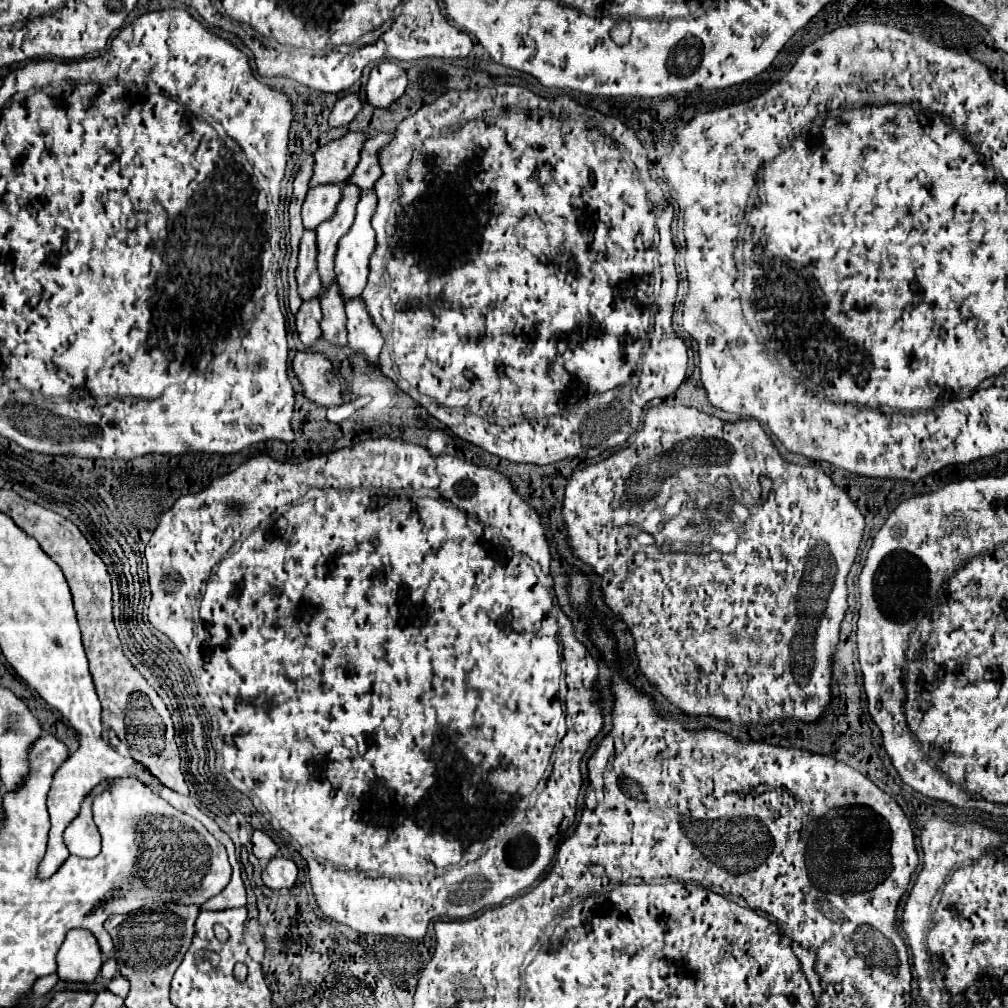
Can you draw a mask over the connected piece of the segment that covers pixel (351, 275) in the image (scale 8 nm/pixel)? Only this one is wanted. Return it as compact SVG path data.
M372 189L372 191L368 191L368 195L360 195L358 207L356 207L354 225L350 227L350 231L338 243L338 251L336 251L336 281L338 281L340 291L342 291L346 301L356 297L356 295L360 295L364 285L366 285L368 261L370 261L372 251L376 249L376 233L372 231L372 225L370 225L374 211L376 211L376 193Z

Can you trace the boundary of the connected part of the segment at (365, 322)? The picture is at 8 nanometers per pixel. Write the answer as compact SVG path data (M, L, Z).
M356 297L346 303L346 315L348 315L348 345L354 351L360 351L366 355L366 361L370 367L378 365L378 353L382 349L382 335L374 327L372 317L368 315L362 297Z

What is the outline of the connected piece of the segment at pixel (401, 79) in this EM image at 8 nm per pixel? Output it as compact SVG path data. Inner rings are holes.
M380 63L372 69L370 81L366 85L368 103L374 107L388 107L392 101L402 97L408 87L408 77L396 63Z

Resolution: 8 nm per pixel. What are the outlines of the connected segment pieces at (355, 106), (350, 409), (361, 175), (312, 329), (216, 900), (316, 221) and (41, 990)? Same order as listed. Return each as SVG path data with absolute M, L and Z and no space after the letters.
M358 93L344 95L340 101L336 101L336 105L334 105L332 113L330 113L330 119L328 119L330 127L348 125L354 119L354 115L360 111L360 107L362 107L362 103L360 103Z
M358 397L358 399L354 399L354 401L348 401L348 403L342 403L340 407L330 407L328 409L328 419L330 421L334 421L334 423L340 423L340 421L344 421L344 419L348 419L358 407L364 407L364 397Z
M380 133L380 135L374 135L372 139L368 139L364 143L364 149L362 149L362 155L360 155L360 163L356 165L356 169L354 169L352 177L350 177L352 183L356 183L362 191L374 187L376 179L382 175L378 153L380 153L380 147L384 147L386 143L392 141L392 135L394 133Z
M316 297L308 299L308 301L302 301L302 305L296 313L296 331L298 331L306 349L310 349L312 343L322 335L320 319L322 319L320 301Z
M232 875L230 883L222 889L222 893L210 897L206 905L200 905L204 909L230 909L230 907L240 907L246 905L246 891L240 875Z
M330 183L328 187L310 187L306 201L302 205L304 229L316 229L322 221L334 215L336 203L340 199L340 185Z
M52 973L52 975L44 975L44 977L40 977L40 979L36 979L36 983L32 985L32 995L46 995L48 991L52 991L54 989L54 985L56 985L56 973Z

